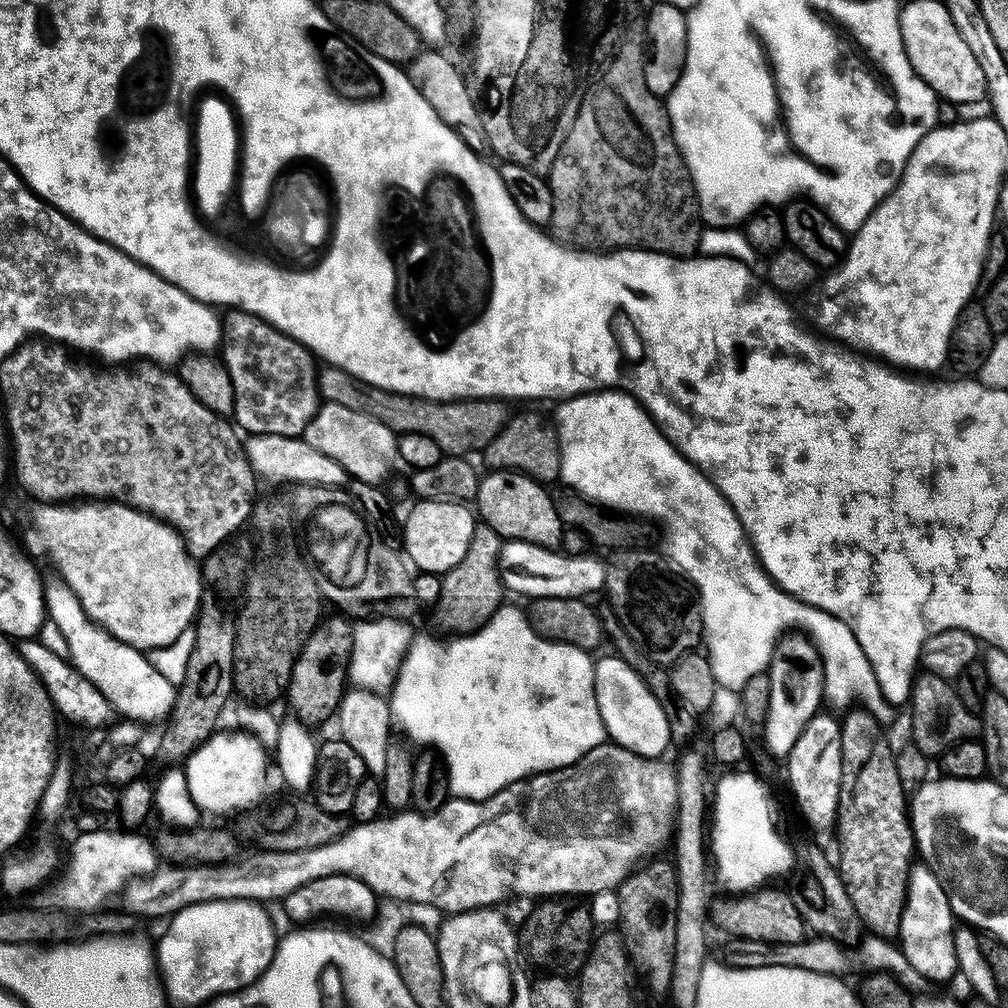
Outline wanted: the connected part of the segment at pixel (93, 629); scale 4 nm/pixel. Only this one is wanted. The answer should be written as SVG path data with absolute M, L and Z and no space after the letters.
M59 578L44 584L46 616L56 623L72 658L75 671L109 701L112 708L124 714L129 721L149 724L164 719L175 711L178 697L177 687L159 672L154 664L139 649L116 640L86 614L82 602L70 590L70 586Z

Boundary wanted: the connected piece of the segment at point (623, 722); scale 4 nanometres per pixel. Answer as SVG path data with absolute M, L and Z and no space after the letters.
M608 656L605 660L597 659L595 666L598 710L602 714L602 722L609 737L636 756L663 757L663 752L674 744L670 722L664 713L665 705L660 704L659 698L648 689L647 682L626 661Z

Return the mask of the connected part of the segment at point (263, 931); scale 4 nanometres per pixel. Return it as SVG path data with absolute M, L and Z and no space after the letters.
M250 899L209 900L203 904L189 903L187 907L188 908L181 907L179 911L171 917L170 923L172 923L172 925L169 926L168 933L165 934L164 941L161 942L160 948L158 944L158 968L162 973L162 984L166 989L167 995L171 997L171 999L173 996L180 1004L202 1004L204 1002L206 1004L217 998L227 997L229 995L227 992L236 994L245 988L251 988L253 984L257 983L260 977L264 975L265 970L271 966L272 959L276 957L278 947L278 935L276 936L275 930L272 929L271 918L260 909L263 907L261 907L257 901Z

